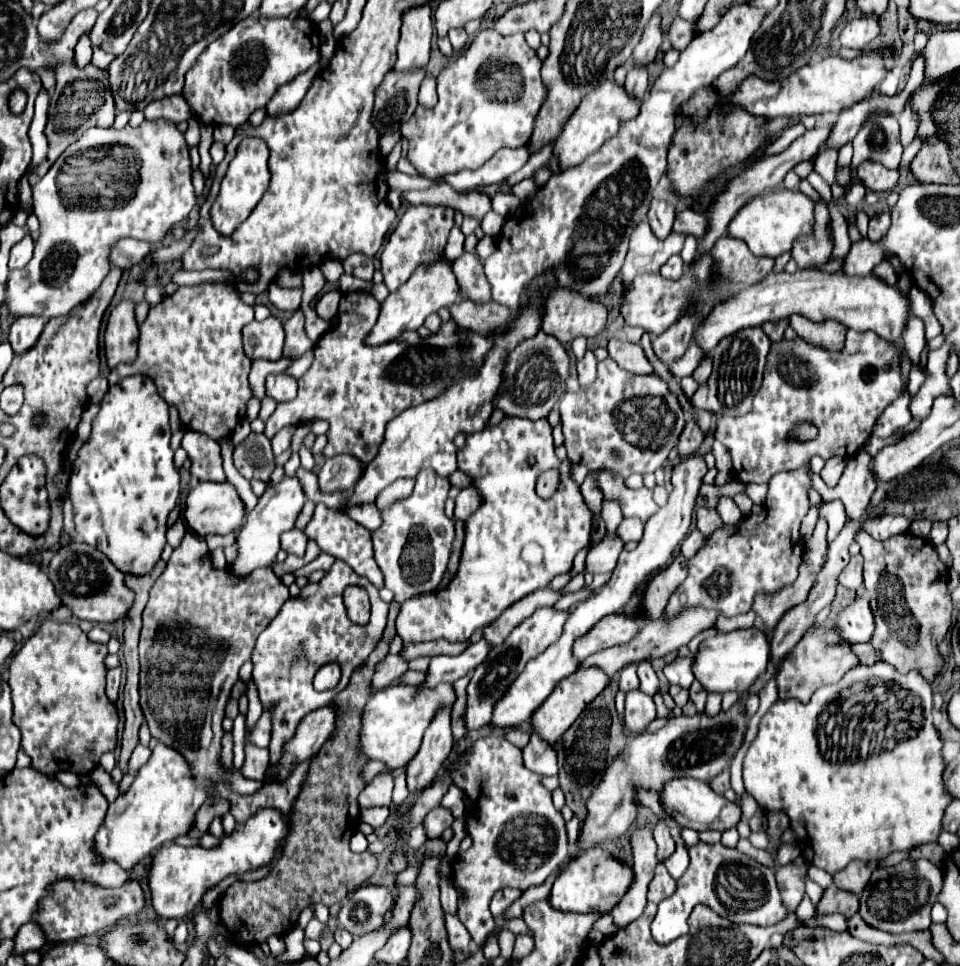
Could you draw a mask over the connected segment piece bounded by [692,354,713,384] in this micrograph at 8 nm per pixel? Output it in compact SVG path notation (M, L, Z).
M706 354L706 357L701 361L701 364L695 369L692 377L698 384L704 384L707 382L712 372L712 356Z

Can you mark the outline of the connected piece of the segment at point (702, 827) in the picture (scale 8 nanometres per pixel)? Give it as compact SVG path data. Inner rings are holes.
M689 778L667 780L663 784L663 790L659 792L659 804L679 826L693 828L697 832L705 832L705 830L725 832L727 828L735 826L741 816L741 808L735 802L727 802L723 796L715 794L707 782L689 780Z

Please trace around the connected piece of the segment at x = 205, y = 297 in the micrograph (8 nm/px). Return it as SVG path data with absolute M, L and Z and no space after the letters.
M203 282L197 286L181 286L175 294L165 296L163 302L149 310L139 328L137 360L133 364L118 365L108 376L109 385L113 385L132 374L132 368L145 368L143 374L151 376L159 396L179 410L183 426L219 442L227 480L237 488L245 516L255 508L258 497L251 492L249 482L233 468L233 446L229 446L229 438L235 426L245 418L247 402L253 398L247 378L251 360L245 356L241 344L241 330L251 320L253 308L247 306L229 284Z

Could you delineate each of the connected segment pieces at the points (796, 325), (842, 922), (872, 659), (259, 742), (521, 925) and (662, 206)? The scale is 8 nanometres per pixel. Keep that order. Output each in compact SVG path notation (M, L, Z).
M789 316L789 326L805 340L813 344L823 344L823 348L841 348L843 336L847 328L843 324L837 324L835 320L825 322L813 322L805 316Z
M829 914L829 916L821 916L817 920L807 920L805 926L825 926L835 932L847 932L847 918L843 918L841 914Z
M853 644L853 652L859 656L861 664L873 666L873 664L881 662L881 654L871 644Z
M263 710L261 718L253 728L247 730L247 742L253 746L269 746L271 742L271 710Z
M513 918L513 920L505 922L505 928L503 930L511 930L515 934L531 935L527 925L521 918Z
M653 200L651 202L651 208L649 208L649 224L651 224L651 230L657 238L667 238L671 234L671 226L673 226L673 220L675 220L675 208L661 200Z

